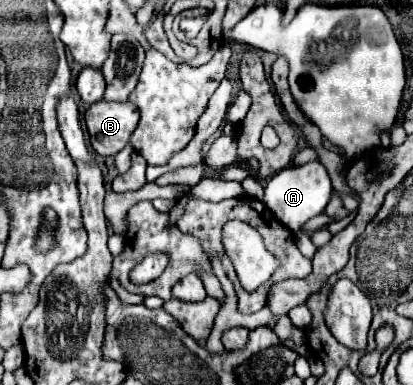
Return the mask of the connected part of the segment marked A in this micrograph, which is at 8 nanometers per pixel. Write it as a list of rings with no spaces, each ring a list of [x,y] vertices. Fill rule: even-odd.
[[[317,161],[306,163],[302,167],[286,167],[278,171],[266,185],[264,203],[276,215],[276,219],[290,227],[290,231],[298,231],[310,217],[320,215],[330,201],[333,187],[325,167]]]

